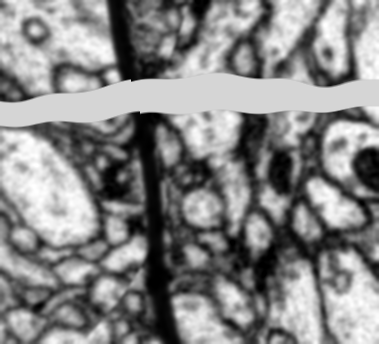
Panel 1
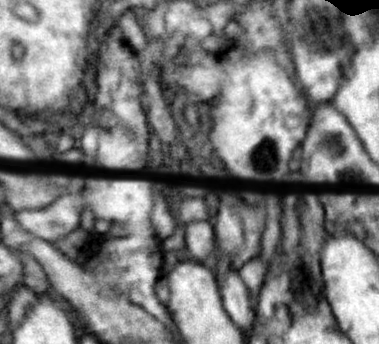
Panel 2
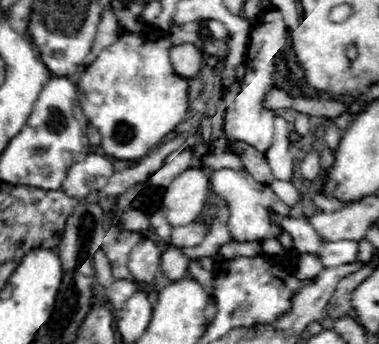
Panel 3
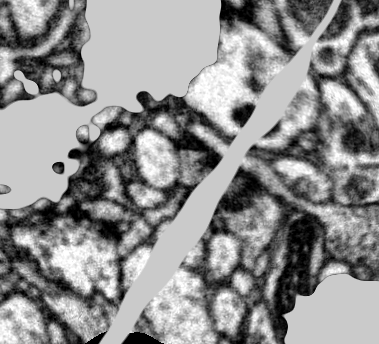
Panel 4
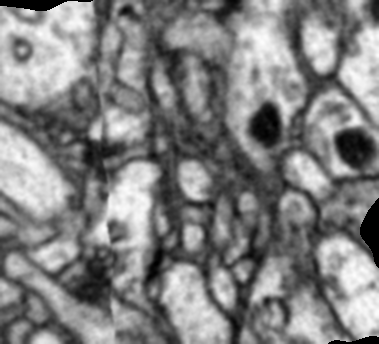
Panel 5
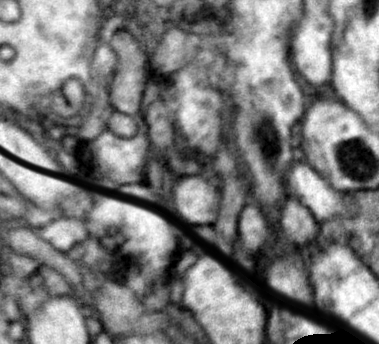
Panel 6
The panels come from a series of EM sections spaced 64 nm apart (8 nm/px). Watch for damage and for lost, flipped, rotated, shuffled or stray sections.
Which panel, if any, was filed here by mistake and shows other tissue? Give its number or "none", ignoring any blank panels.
none

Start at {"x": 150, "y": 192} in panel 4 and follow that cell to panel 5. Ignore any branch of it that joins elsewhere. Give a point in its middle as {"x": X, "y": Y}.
{"x": 195, "y": 214}

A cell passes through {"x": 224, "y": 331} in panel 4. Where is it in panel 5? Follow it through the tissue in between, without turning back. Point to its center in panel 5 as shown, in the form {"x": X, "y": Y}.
{"x": 222, "y": 288}

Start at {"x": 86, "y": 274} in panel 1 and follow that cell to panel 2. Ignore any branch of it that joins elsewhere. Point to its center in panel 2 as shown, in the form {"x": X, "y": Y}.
{"x": 49, "y": 225}

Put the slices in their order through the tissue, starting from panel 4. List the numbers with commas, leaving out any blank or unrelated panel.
4, 3, 2, 5, 6, 1

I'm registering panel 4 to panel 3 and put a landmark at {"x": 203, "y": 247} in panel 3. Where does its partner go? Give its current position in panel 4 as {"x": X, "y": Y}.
{"x": 136, "y": 210}

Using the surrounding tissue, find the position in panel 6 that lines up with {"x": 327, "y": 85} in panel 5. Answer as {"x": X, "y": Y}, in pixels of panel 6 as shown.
{"x": 322, "y": 93}

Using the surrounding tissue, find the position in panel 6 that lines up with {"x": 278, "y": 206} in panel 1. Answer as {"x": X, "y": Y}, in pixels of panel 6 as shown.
{"x": 272, "y": 199}

